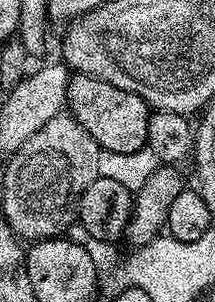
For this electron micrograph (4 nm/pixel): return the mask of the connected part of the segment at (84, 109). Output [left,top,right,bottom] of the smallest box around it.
[67,74,150,154]

